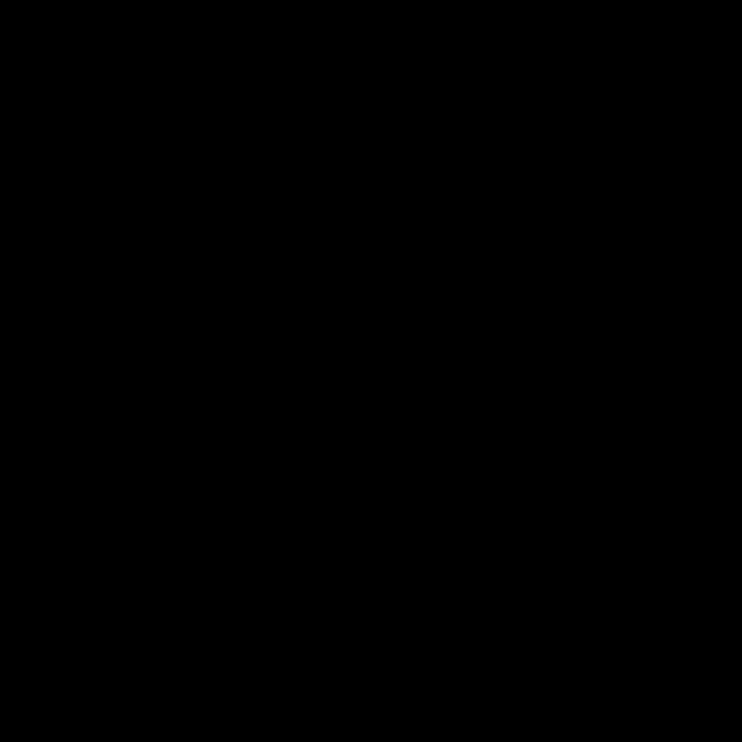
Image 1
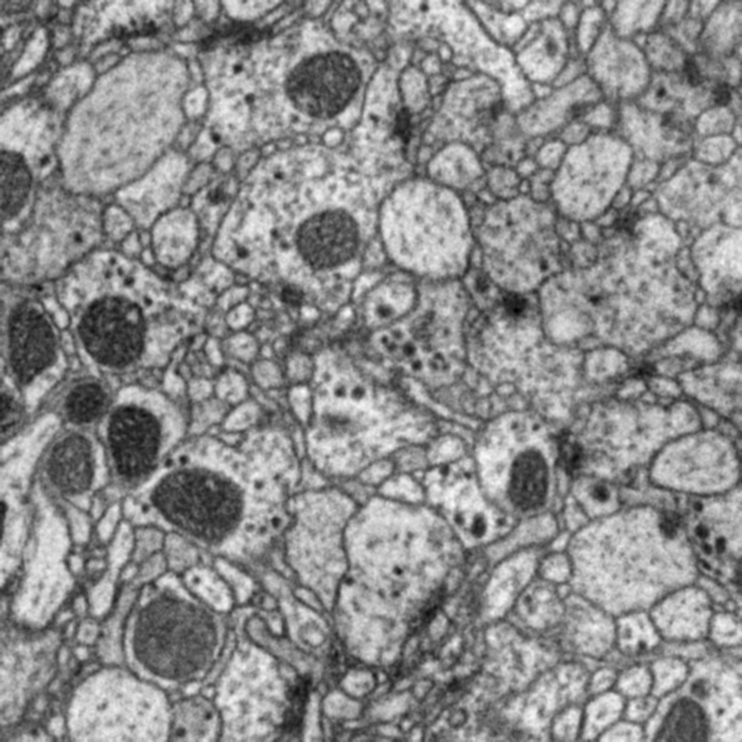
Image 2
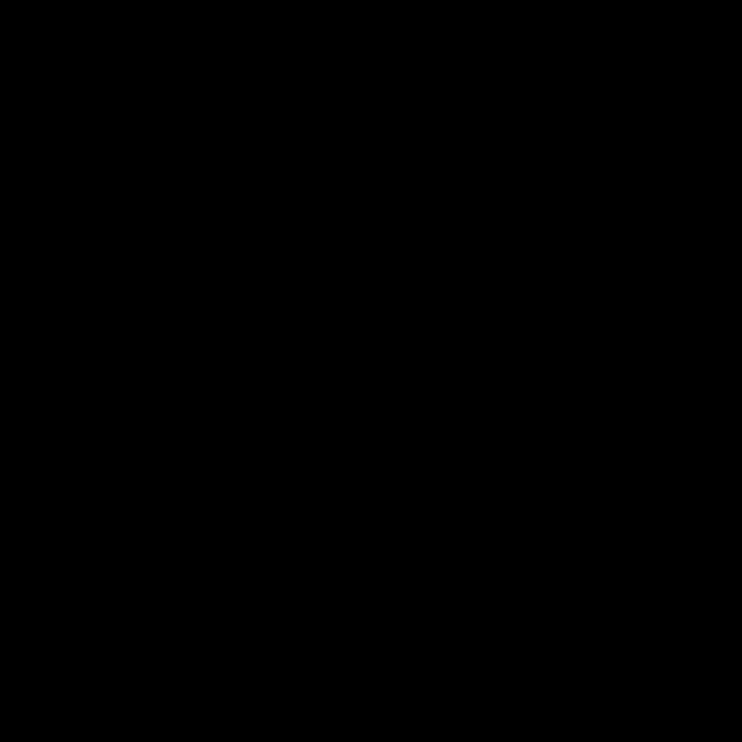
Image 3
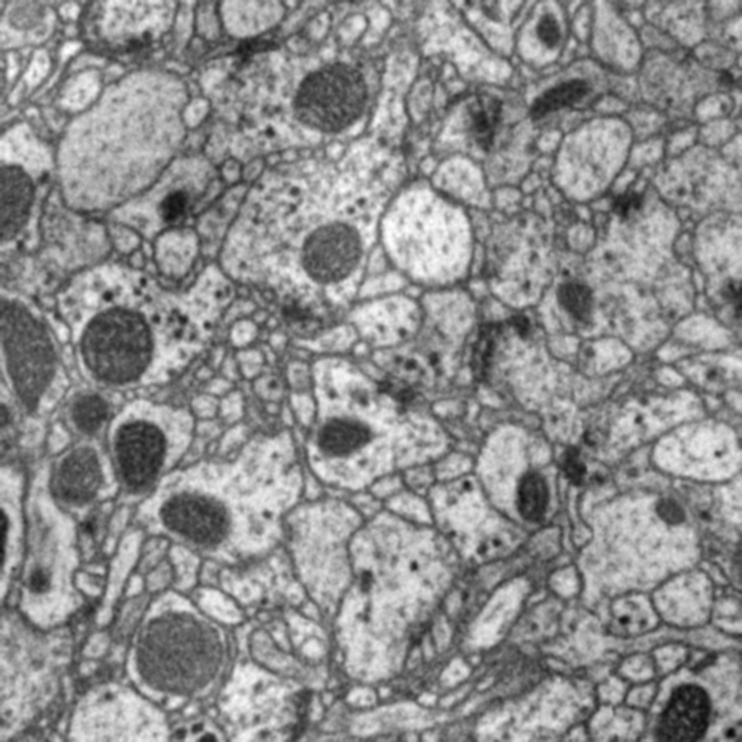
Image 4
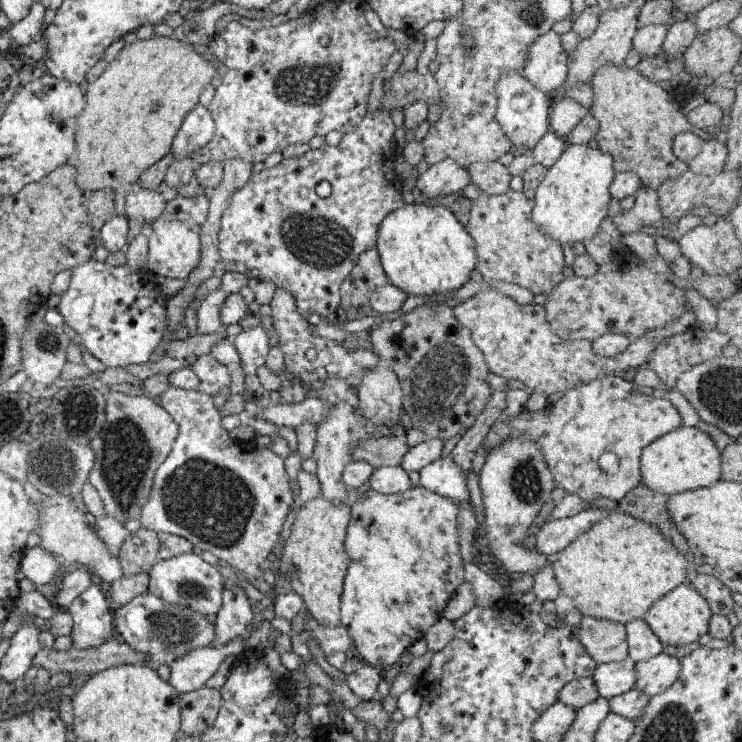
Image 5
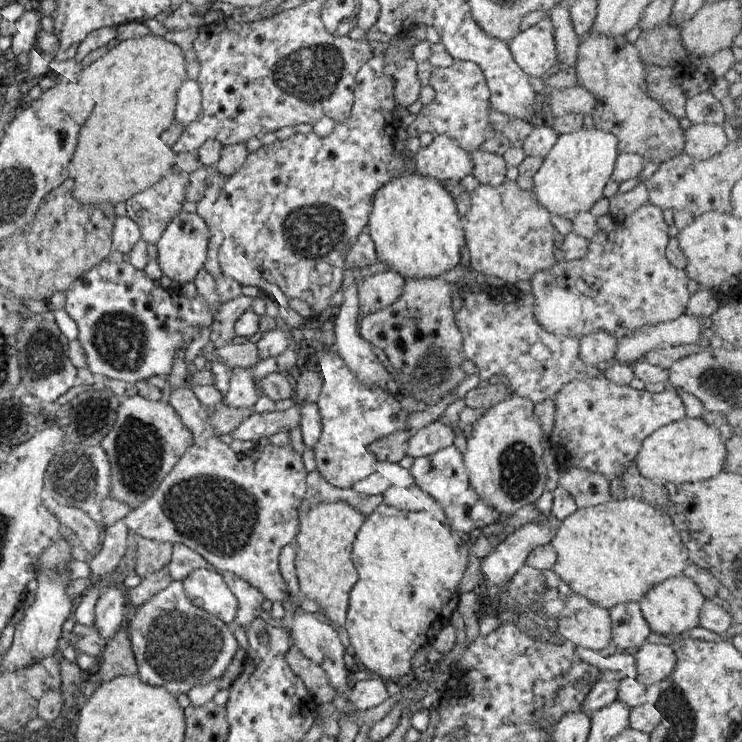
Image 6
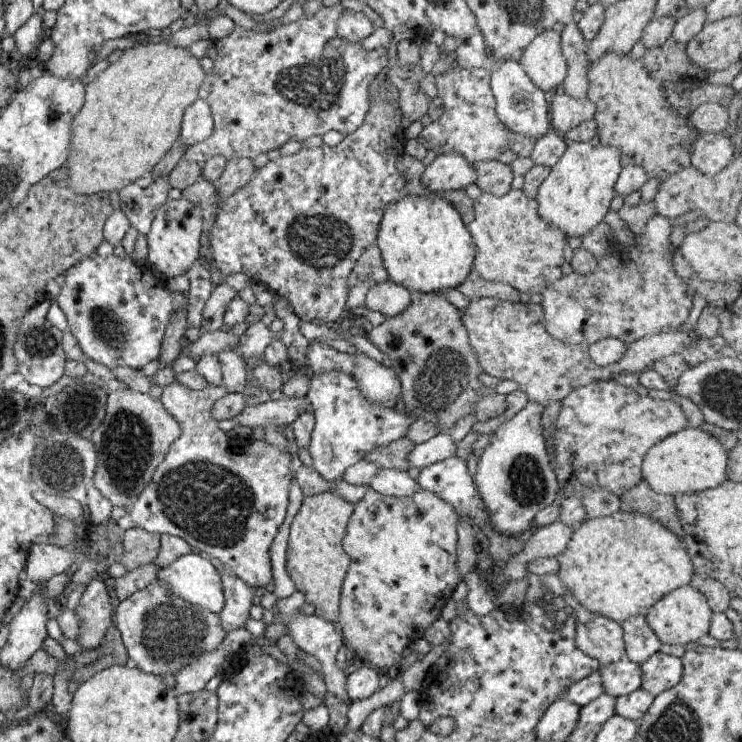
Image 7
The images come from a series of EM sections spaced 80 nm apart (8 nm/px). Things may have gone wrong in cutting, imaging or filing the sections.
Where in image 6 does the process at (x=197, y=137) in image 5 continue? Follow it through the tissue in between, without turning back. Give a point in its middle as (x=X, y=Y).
(x=189, y=104)

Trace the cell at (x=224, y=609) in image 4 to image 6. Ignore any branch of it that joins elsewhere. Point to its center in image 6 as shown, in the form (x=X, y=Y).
(x=207, y=589)

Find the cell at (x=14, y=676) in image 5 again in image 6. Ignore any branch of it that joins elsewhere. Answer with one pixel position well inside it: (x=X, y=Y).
(x=36, y=634)

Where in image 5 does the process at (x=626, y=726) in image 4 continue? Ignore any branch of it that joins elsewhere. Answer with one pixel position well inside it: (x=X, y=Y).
(x=614, y=733)

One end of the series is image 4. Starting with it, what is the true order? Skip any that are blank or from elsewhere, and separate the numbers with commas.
4, 2, 6, 7, 5

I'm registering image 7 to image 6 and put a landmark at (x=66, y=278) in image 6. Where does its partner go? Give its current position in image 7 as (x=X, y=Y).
(x=57, y=268)

